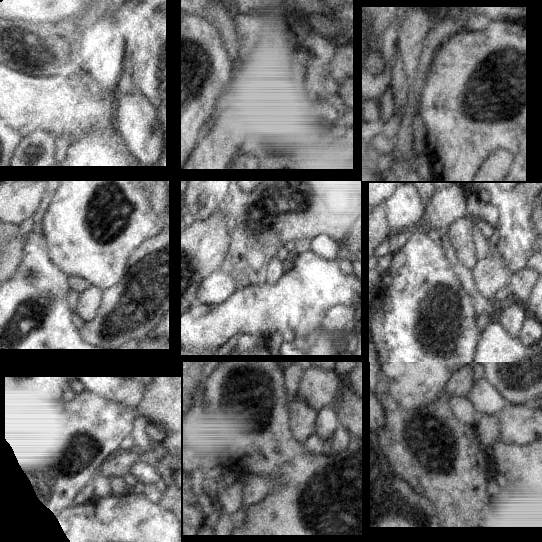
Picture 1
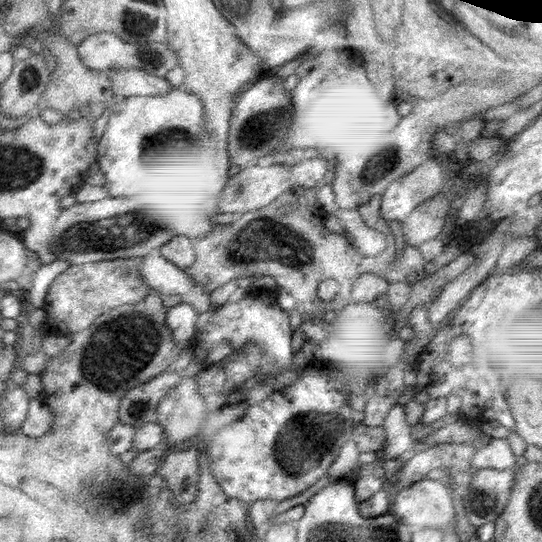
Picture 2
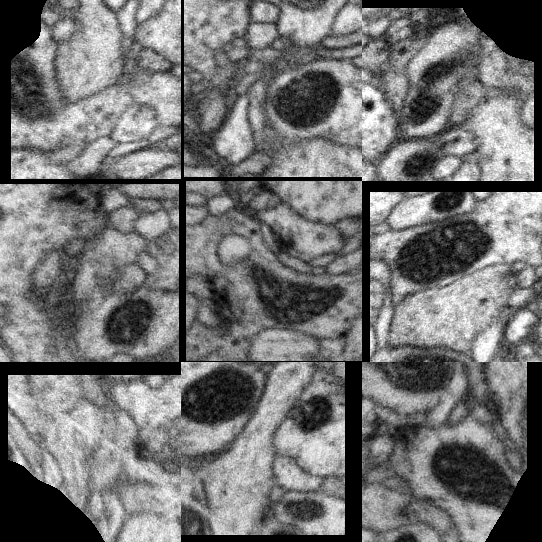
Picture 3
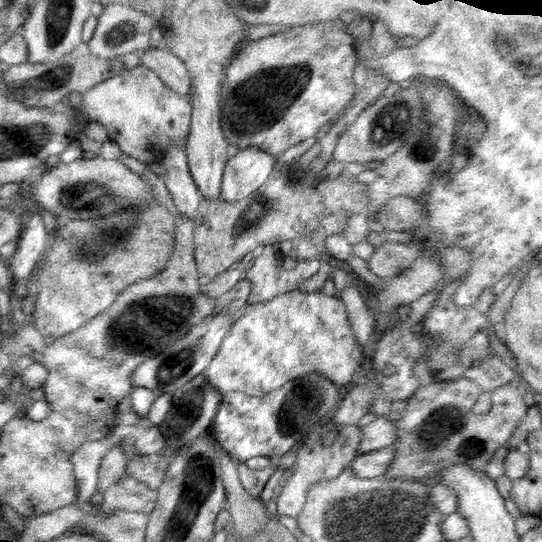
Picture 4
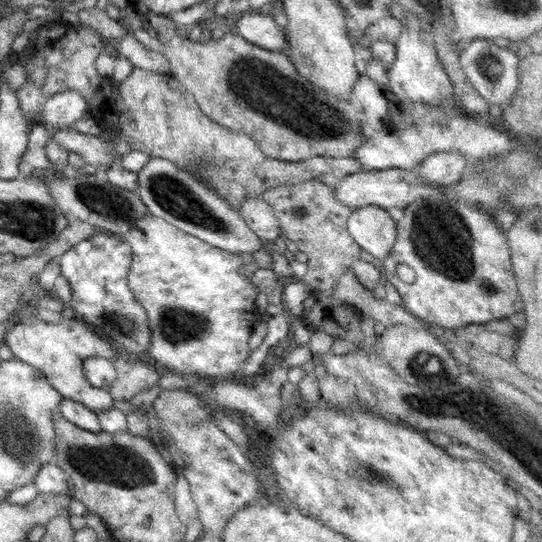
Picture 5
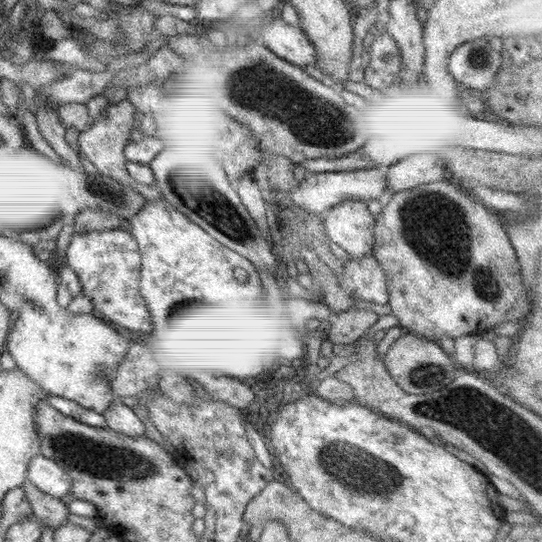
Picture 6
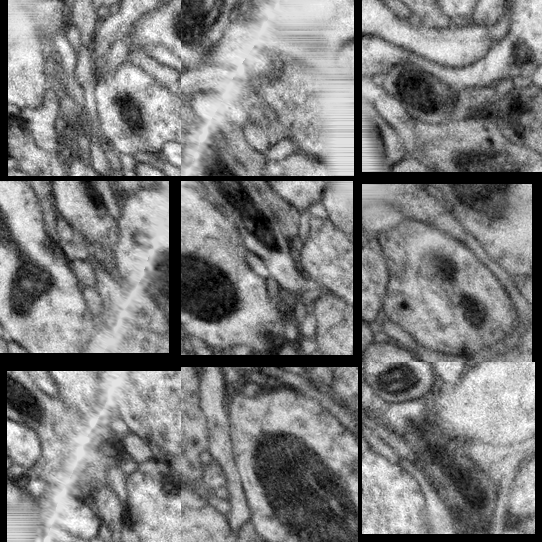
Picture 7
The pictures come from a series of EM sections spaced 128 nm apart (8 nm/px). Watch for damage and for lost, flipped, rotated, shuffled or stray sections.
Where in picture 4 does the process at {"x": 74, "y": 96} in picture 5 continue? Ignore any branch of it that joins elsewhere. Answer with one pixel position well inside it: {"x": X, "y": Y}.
{"x": 86, "y": 459}

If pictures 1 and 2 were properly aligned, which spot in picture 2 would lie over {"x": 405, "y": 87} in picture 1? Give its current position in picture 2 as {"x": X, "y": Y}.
{"x": 479, "y": 257}

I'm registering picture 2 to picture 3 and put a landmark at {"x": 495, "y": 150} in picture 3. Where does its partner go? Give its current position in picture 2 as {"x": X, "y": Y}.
{"x": 94, "y": 480}

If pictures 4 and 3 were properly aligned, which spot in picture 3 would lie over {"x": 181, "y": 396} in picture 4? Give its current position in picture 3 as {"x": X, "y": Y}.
{"x": 427, "y": 173}

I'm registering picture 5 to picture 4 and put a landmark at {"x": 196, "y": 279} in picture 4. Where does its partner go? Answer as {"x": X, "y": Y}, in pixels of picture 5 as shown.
{"x": 266, "y": 196}

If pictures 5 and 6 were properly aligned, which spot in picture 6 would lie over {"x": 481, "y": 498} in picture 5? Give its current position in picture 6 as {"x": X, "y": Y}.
{"x": 466, "y": 494}

